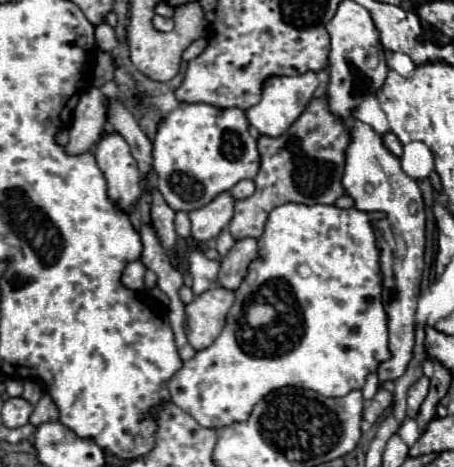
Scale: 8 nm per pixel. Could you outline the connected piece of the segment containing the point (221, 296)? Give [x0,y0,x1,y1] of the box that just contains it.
[187,287,235,349]

